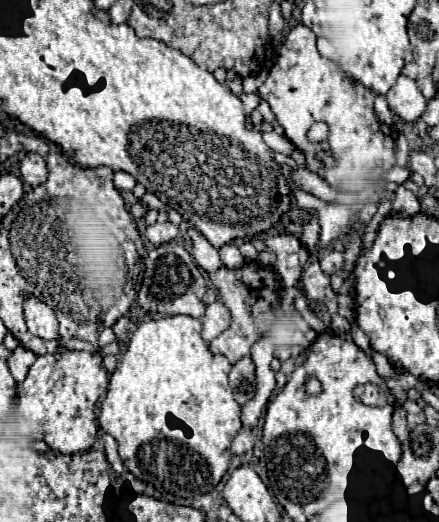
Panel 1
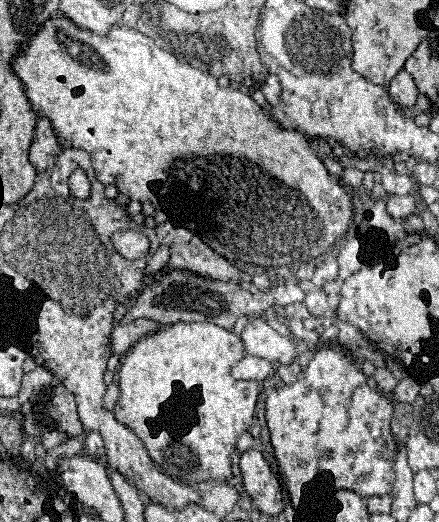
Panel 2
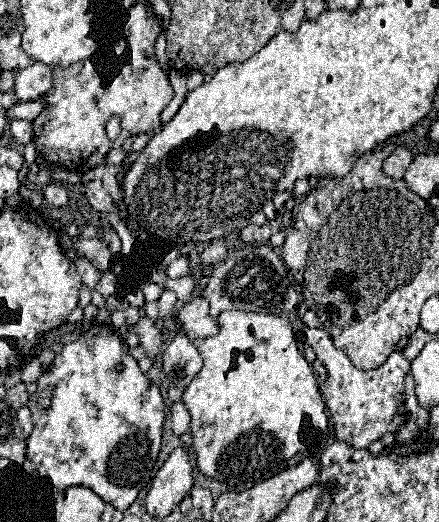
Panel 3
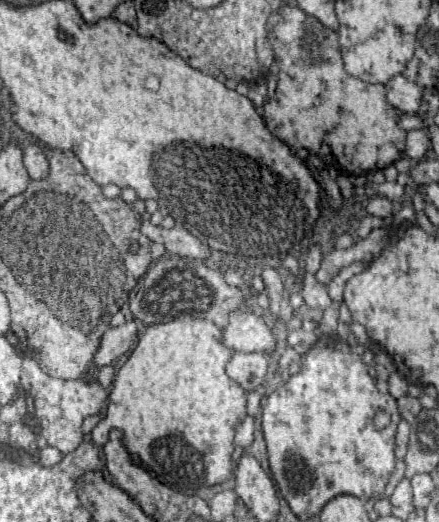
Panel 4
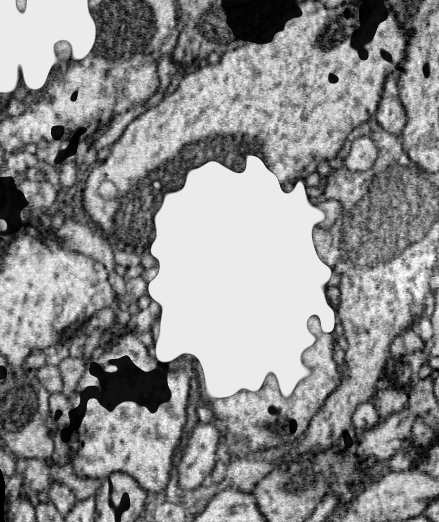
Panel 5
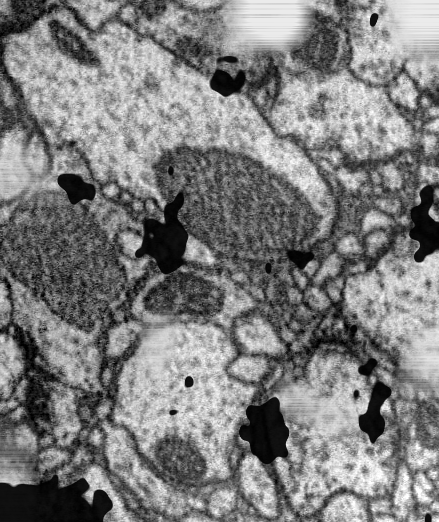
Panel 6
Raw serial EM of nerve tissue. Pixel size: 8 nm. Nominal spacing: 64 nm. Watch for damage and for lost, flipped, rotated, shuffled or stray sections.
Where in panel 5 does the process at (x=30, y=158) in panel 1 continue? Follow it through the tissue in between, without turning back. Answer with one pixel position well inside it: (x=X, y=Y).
(x=390, y=117)

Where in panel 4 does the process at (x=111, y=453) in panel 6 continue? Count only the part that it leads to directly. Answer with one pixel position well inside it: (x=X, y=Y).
(x=160, y=503)

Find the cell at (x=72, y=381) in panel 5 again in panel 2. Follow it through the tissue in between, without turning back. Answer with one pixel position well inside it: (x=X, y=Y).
(x=386, y=382)

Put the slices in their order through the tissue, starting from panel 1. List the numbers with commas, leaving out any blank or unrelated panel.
1, 3, 4, 6, 2, 5

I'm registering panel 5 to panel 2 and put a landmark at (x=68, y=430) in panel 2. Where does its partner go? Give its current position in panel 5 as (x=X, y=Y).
(x=390, y=396)

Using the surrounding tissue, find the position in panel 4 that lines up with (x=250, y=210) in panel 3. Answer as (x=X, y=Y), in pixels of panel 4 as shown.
(x=181, y=217)

